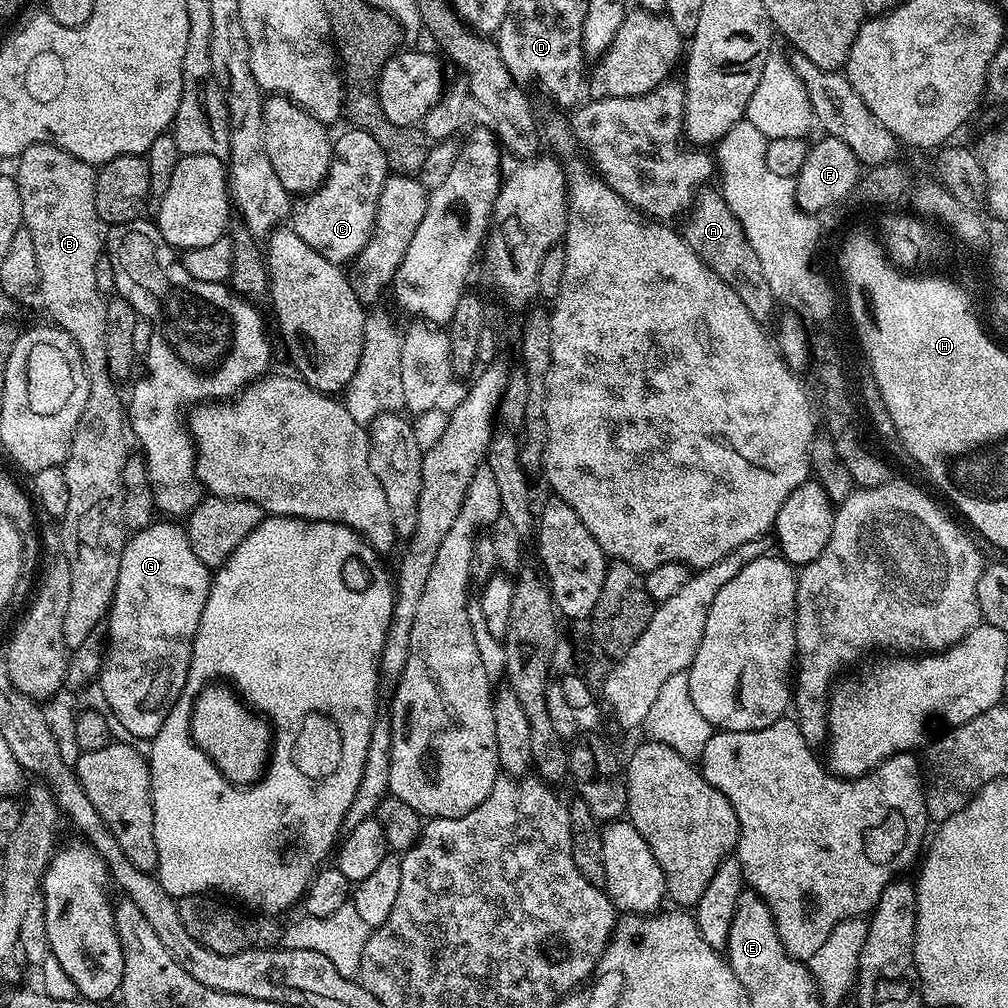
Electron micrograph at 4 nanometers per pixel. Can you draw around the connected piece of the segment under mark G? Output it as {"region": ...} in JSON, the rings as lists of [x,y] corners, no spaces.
{"region":[[[153,522],[148,528],[144,528],[141,532],[129,535],[124,545],[124,553],[122,554],[122,562],[118,570],[118,586],[116,593],[112,599],[112,606],[106,617],[106,651],[104,654],[104,664],[100,667],[98,677],[98,685],[100,684],[100,692],[104,695],[104,704],[110,710],[114,710],[114,714],[118,714],[118,722],[122,722],[126,726],[126,730],[130,730],[130,734],[137,741],[151,741],[153,736],[158,734],[158,730],[162,730],[162,722],[166,718],[170,709],[172,709],[172,701],[177,700],[182,694],[182,690],[188,681],[188,671],[190,670],[190,658],[192,657],[192,647],[194,646],[194,638],[198,634],[198,624],[202,622],[202,610],[206,606],[206,598],[210,594],[210,586],[212,585],[213,573],[198,558],[198,554],[194,554],[194,550],[188,541],[188,533],[183,527],[175,528],[175,523],[164,522],[168,524],[160,524]]]}

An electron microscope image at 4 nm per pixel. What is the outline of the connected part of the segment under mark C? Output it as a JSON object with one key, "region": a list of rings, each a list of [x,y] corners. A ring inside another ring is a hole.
{"region":[[[353,126],[348,130],[335,137],[332,169],[323,184],[315,192],[297,199],[290,216],[291,227],[306,246],[341,266],[356,259],[371,238],[379,195],[390,175],[386,154],[371,134]]]}

